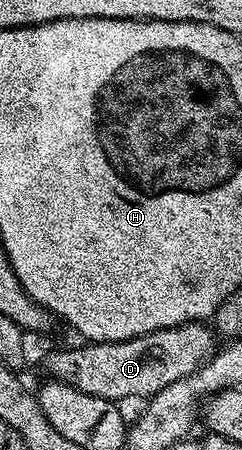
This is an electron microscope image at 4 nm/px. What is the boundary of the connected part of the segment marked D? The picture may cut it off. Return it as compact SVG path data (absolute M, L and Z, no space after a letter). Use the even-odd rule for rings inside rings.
M184 323L181 327L168 327L159 329L155 333L140 335L127 341L118 343L90 343L86 342L85 347L69 347L66 351L57 351L49 360L46 361L45 367L53 371L54 380L66 383L69 387L79 389L79 393L87 393L91 397L103 397L114 401L121 399L141 399L148 401L152 399L155 393L167 389L171 381L179 381L191 373L195 373L209 362L215 354L215 332L212 326L200 323Z

